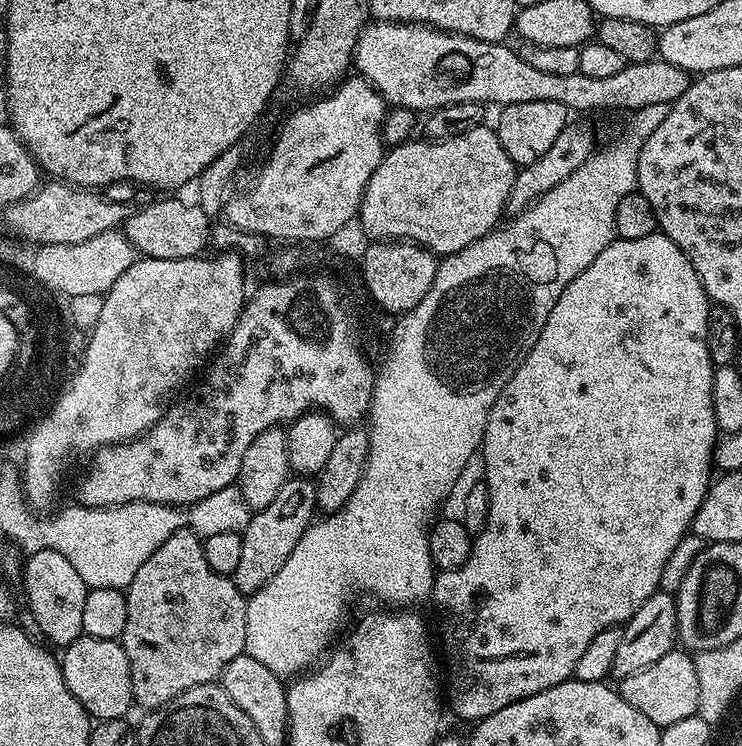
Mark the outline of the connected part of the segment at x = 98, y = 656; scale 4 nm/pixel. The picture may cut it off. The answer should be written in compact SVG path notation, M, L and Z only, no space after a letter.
M79 636L74 643L63 649L60 669L70 694L82 702L93 721L122 720L134 708L130 662L120 640Z

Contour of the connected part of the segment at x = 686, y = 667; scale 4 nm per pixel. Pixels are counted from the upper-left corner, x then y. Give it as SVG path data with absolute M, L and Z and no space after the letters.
M684 650L662 654L654 666L646 666L646 670L638 670L638 674L630 674L619 681L618 691L626 702L630 702L630 706L634 706L634 710L646 714L646 718L650 718L650 722L659 728L674 726L674 722L682 722L682 718L690 718L698 713L698 670L695 659Z

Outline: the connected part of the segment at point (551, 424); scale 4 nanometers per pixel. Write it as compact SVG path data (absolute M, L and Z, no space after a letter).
M657 230L651 232L646 238L634 238L633 240L613 239L612 244L606 246L606 250L602 250L602 254L598 254L598 258L594 258L594 262L590 262L590 266L586 266L586 270L582 270L582 274L578 274L578 278L574 278L574 282L570 282L570 286L566 286L566 290L562 290L558 302L554 302L554 310L550 310L550 318L546 318L546 326L542 326L542 334L538 338L538 342L534 342L534 346L530 346L524 361L514 370L514 374L508 379L506 386L502 386L498 398L494 398L494 406L490 406L490 414L486 418L486 430L482 445L482 457L484 456L482 480L488 485L488 493L490 494L490 510L486 518L486 526L480 532L475 533L472 549L466 562L462 562L462 566L458 566L454 570L440 572L432 581L430 597L431 603L436 603L436 612L440 615L440 636L444 639L444 652L448 655L446 696L447 699L448 696L452 699L452 708L462 719L472 720L471 722L485 720L490 714L502 710L502 706L510 706L514 702L538 694L550 686L558 686L564 680L573 679L576 663L578 658L582 658L586 646L590 646L590 642L594 642L594 638L598 638L598 634L602 634L602 630L627 624L628 619L638 610L638 606L642 606L642 602L646 602L646 598L653 596L660 588L662 570L666 566L670 554L674 554L674 546L678 546L678 542L682 542L682 538L689 535L694 514L698 514L698 506L702 506L708 493L708 486L714 479L713 452L716 449L718 429L714 418L714 398L712 397L714 365L710 358L710 350L706 346L709 307L710 301L704 293L704 287L694 270L694 266L690 266L686 254L682 254L682 250L678 250L678 246L674 246L674 242L670 238L666 238L663 232Z

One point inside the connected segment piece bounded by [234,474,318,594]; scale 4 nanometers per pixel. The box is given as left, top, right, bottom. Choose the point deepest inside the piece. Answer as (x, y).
(270, 537)

